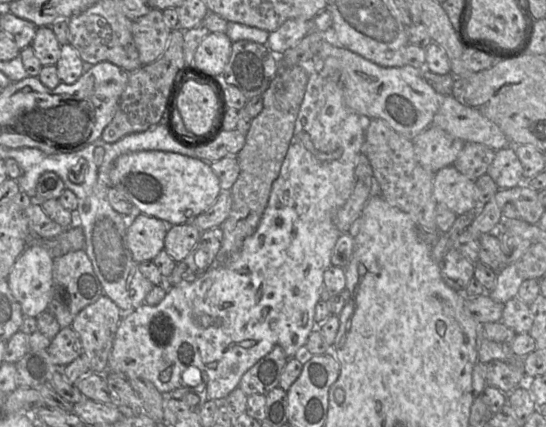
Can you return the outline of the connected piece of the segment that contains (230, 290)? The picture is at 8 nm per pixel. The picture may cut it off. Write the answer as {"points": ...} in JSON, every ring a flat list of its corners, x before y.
{"points":[[327,58,320,71,310,71,310,76,293,132,293,136,282,163,278,178,273,182,268,204,255,232,244,240,241,249,231,255,221,266,211,266,202,276,189,284,167,286,164,299,155,306,142,304,124,315,118,325,108,361,108,371,126,378,142,378,152,382,161,392,170,392,177,388,187,388,194,393,197,386,206,384,208,400,225,399,229,393,239,387,243,374,257,361,266,356,275,345,283,348,288,358,301,348,305,348,308,336,317,327,315,307,321,297,324,286,324,273,331,267,331,256,341,232,334,224,334,215,347,202,354,189,354,174,358,156,363,152,366,121,351,110,345,103,341,83,341,71,334,58]]}

